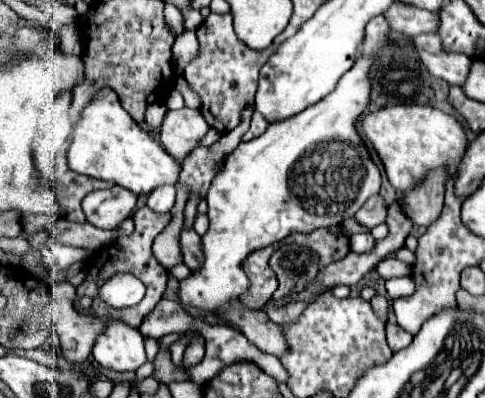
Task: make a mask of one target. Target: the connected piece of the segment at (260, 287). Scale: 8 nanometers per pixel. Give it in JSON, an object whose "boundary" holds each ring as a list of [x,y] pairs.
{"boundary":[[[265,246],[265,248],[259,248],[255,252],[251,252],[245,260],[243,260],[243,270],[245,274],[249,274],[249,290],[243,292],[239,296],[239,300],[247,306],[247,308],[253,308],[253,310],[259,310],[263,308],[273,292],[277,290],[277,278],[273,274],[273,270],[269,268],[269,258],[273,254],[273,246]]]}

